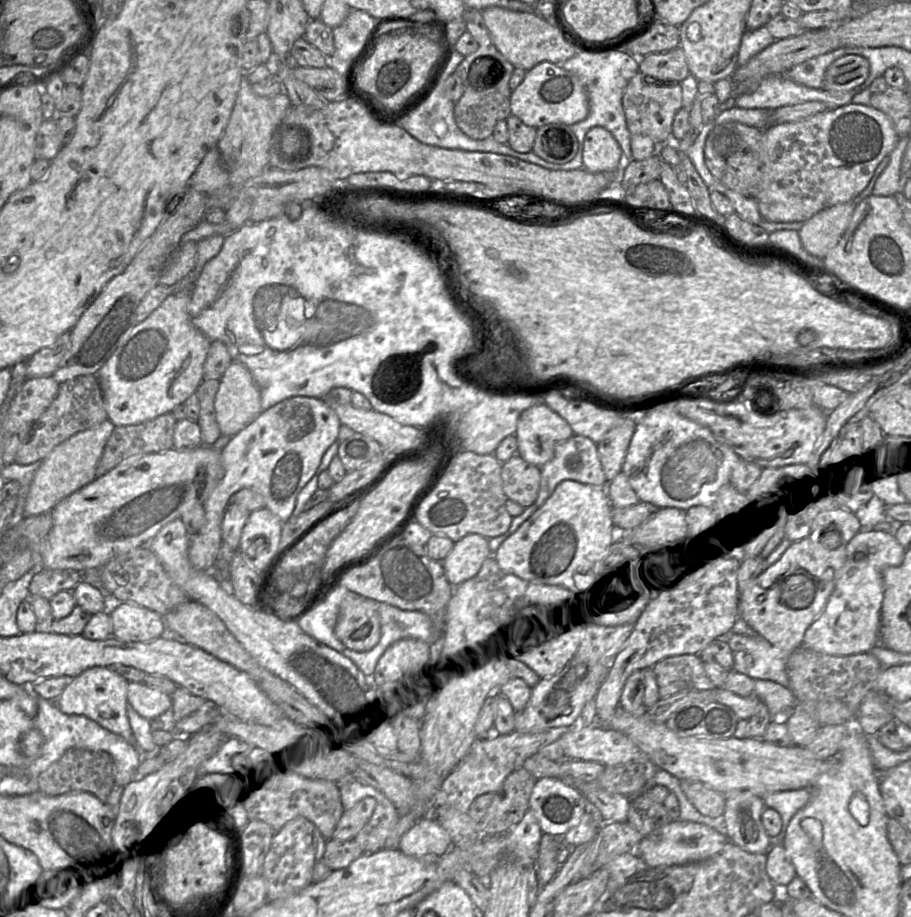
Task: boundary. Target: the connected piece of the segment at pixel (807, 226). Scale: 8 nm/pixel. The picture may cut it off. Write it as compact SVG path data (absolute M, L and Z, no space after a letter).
M856 201L838 204L804 222L798 231L803 248L809 254L823 259L848 228L856 205Z

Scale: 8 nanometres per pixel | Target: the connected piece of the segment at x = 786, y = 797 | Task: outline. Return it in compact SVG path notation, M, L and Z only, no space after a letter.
M811 788L783 790L769 793L761 797L765 807L773 808L781 816L781 832L776 837L770 837L770 839L773 839L774 844L783 843L790 820L798 810L803 808L809 802L812 794L810 789Z

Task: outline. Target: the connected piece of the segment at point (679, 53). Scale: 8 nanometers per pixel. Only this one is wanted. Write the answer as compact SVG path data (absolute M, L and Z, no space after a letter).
M678 46L662 53L650 53L639 60L638 72L657 81L680 84L689 74L683 50Z

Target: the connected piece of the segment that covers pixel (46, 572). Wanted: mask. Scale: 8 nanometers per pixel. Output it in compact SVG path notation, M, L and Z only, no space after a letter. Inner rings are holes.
M40 567L29 584L29 596L51 599L62 590L73 590L81 581L81 573L74 569L48 569Z

